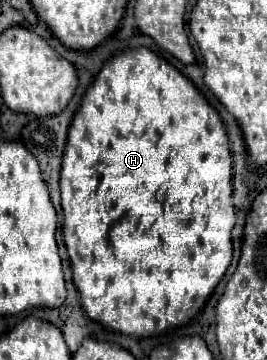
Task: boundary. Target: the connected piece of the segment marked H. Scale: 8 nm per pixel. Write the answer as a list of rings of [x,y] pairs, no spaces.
[[[128,49],[114,55],[98,73],[92,87],[88,87],[78,113],[72,119],[68,141],[62,157],[60,171],[60,191],[62,191],[62,211],[64,211],[64,243],[72,263],[74,285],[80,293],[82,307],[86,315],[104,327],[132,337],[152,337],[166,329],[182,327],[192,321],[204,303],[208,301],[214,287],[222,281],[230,261],[232,261],[232,227],[236,223],[234,203],[232,203],[232,155],[228,145],[228,135],[218,111],[204,99],[204,95],[186,79],[178,69],[174,69],[166,59],[158,57],[150,49]]]

